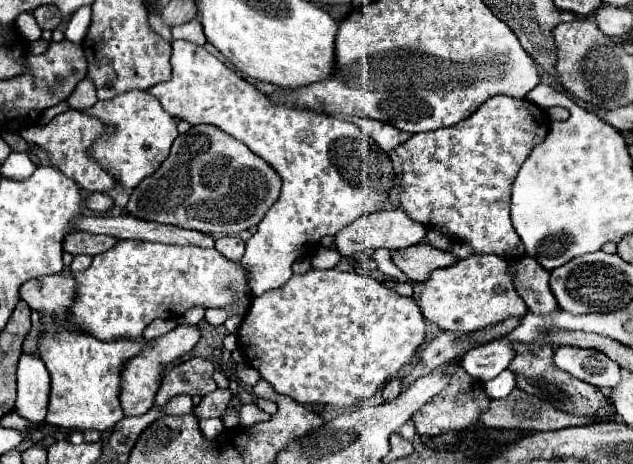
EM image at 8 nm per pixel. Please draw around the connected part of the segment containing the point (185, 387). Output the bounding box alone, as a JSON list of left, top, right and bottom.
[156,357,216,406]

